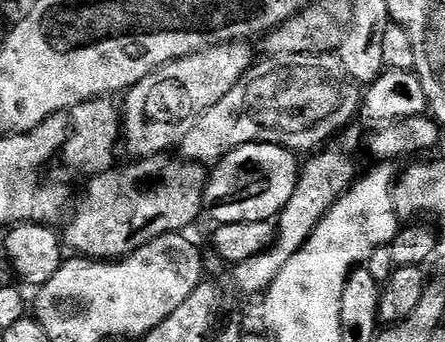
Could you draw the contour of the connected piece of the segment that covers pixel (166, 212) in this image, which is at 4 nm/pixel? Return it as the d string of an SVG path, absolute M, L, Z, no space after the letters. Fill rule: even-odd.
M163 154L160 156L145 156L142 160L134 160L130 162L127 168L121 168L121 166L115 166L110 169L109 172L101 172L98 176L89 177L88 183L90 184L86 188L86 193L82 196L82 201L74 208L74 217L70 220L70 225L66 228L66 236L64 232L64 244L67 249L75 248L77 255L82 258L89 258L92 260L120 260L123 256L130 256L136 250L140 250L140 246L148 246L148 242L152 242L156 238L161 236L167 236L173 232L185 233L186 227L189 224L194 224L198 220L198 215L203 215L204 205L202 202L202 196L206 193L206 181L208 179L208 168L204 164L196 164L192 160L185 158L177 158L173 160L173 155Z

